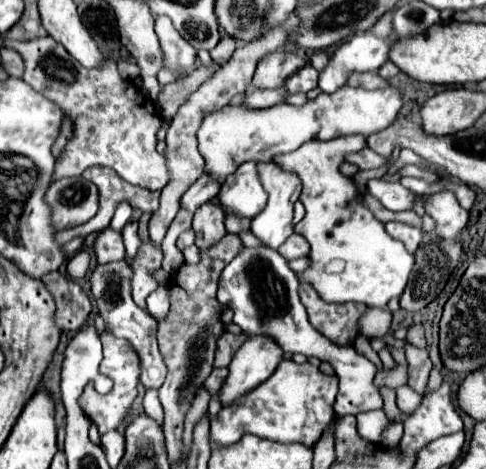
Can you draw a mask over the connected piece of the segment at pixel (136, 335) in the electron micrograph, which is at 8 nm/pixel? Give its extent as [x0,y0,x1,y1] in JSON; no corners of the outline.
[89,259,167,389]

